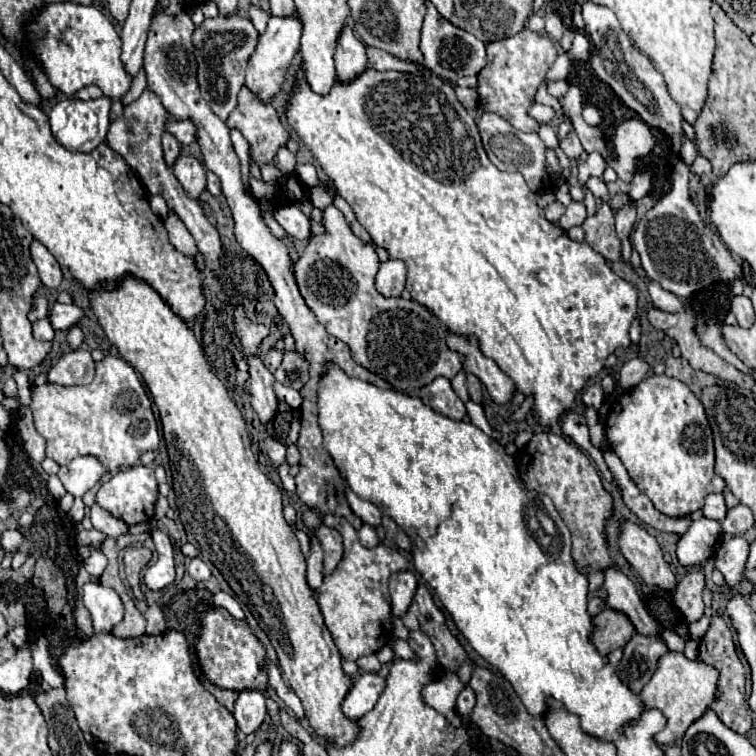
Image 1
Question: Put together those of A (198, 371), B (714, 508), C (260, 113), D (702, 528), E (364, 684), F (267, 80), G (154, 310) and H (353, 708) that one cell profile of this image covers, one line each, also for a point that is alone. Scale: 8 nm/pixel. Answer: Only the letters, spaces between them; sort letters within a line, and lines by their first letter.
A G
B
C
D
E H
F

